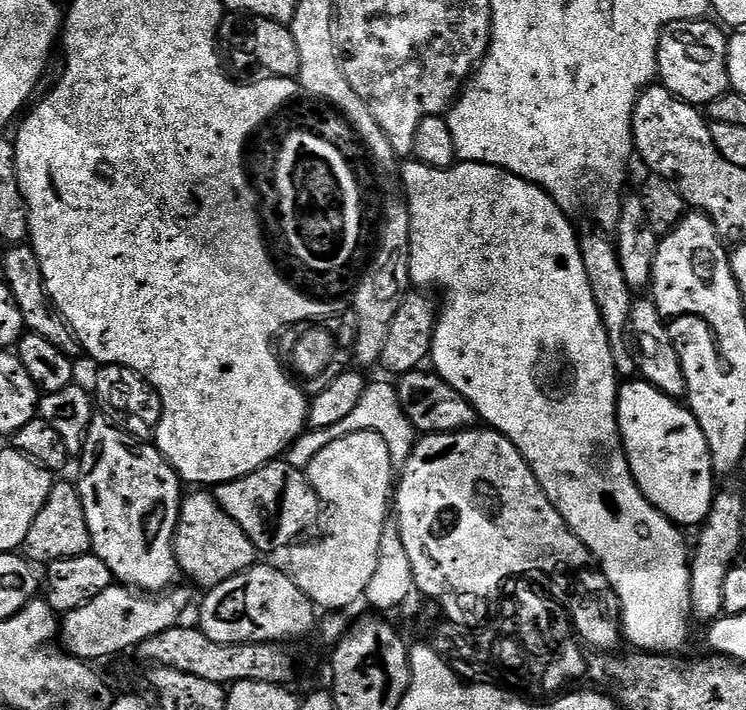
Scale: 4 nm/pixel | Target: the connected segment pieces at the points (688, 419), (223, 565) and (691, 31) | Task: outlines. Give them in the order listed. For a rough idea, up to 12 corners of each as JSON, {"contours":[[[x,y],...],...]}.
{"contours":[[[642,378],[616,421],[632,476],[677,526],[718,485],[692,409]],[[196,490],[180,501],[176,567],[203,590],[257,563],[254,542]],[[711,19],[660,30],[658,80],[693,106],[730,90],[728,36]]]}

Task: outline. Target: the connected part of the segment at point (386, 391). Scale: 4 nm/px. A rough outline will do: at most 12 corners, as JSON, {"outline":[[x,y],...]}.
{"outline":[[369,383],[358,406],[326,430],[305,430],[287,462],[307,469],[330,442],[382,434],[392,463],[407,462],[418,439],[392,384]]}

